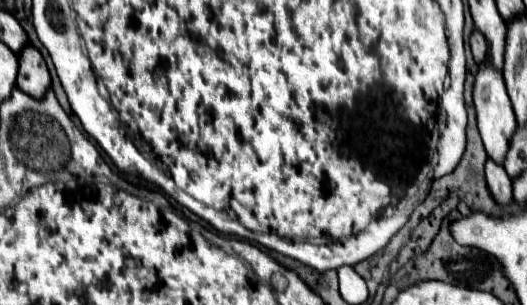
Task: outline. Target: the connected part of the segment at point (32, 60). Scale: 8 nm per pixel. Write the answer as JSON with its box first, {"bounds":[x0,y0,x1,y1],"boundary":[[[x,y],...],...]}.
{"bounds":[17,44,51,98],"boundary":[[[27,44],[17,54],[17,58],[19,58],[17,86],[33,98],[43,98],[45,90],[51,86],[51,78],[49,78],[49,70],[41,52]]]}

